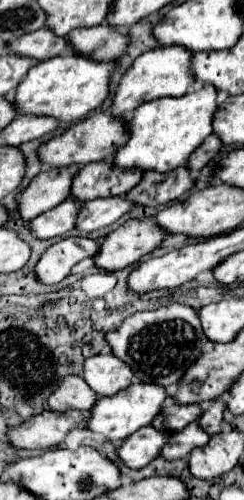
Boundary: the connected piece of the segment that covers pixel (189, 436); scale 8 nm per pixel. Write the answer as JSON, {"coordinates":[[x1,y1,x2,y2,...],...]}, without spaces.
{"coordinates":[[192,423,184,431,172,435,172,439,162,449,162,457,168,461,186,459,192,453,192,449,204,447,208,441,210,441,210,435,204,429,200,429,198,423]]}

